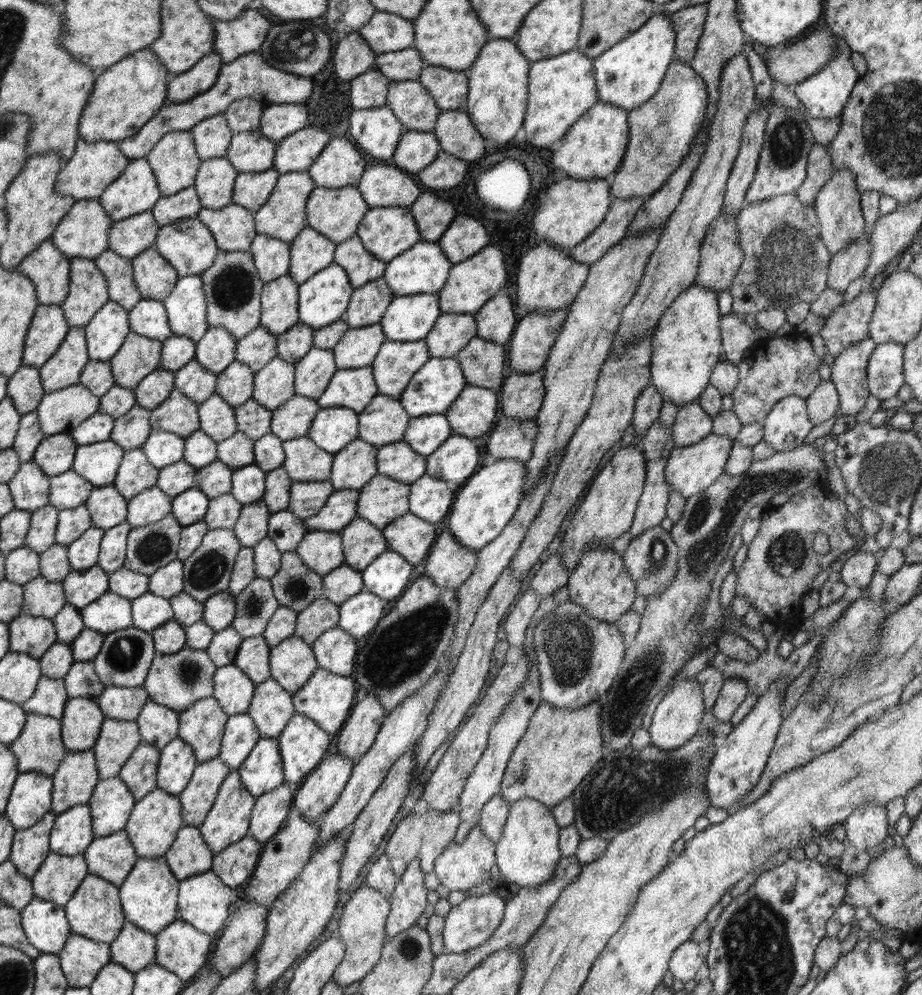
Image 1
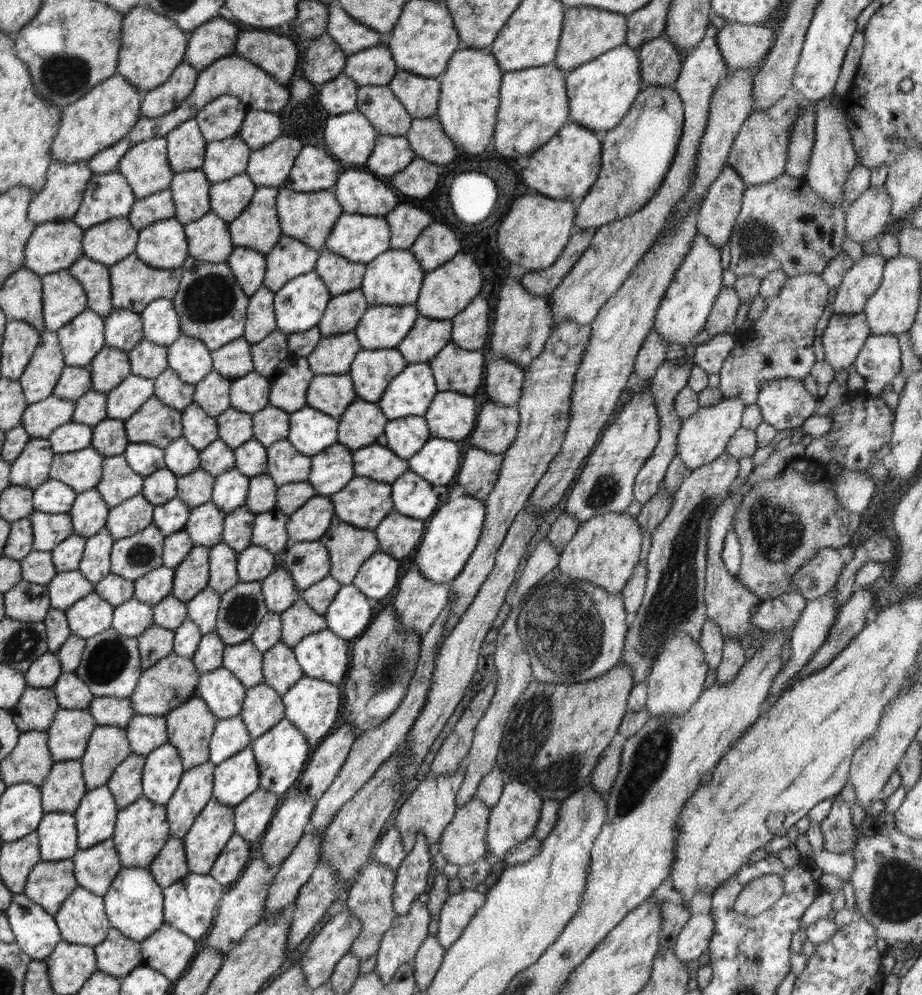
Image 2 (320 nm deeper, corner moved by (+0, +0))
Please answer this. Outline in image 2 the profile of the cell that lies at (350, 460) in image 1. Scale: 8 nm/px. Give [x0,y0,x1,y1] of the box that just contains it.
[308,442,354,496]

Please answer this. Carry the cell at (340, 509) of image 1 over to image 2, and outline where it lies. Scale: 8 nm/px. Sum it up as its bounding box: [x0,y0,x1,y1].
[286,495,335,542]

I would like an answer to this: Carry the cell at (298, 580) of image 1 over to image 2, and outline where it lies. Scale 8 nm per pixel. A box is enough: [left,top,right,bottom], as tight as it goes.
[261,566,300,614]

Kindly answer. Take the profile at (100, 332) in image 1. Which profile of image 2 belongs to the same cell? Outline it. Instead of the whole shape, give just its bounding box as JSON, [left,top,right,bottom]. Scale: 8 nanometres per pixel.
[56,309,103,367]

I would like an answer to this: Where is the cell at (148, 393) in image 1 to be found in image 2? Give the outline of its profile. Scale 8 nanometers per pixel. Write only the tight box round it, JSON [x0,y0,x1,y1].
[107,376,154,421]

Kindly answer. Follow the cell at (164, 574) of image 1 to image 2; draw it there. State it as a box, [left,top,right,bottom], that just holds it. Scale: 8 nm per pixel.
[133,565,175,607]

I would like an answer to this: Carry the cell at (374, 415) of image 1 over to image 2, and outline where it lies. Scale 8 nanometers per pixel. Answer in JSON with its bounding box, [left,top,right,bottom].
[337,397,389,451]

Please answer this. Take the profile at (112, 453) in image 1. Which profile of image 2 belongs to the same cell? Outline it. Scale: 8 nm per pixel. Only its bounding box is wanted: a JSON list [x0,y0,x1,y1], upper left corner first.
[49,446,103,494]

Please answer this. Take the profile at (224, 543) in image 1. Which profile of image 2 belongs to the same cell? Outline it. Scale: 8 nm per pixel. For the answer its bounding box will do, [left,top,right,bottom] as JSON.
[172,545,211,603]

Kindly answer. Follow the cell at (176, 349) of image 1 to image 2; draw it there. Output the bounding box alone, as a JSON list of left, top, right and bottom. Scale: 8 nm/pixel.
[128,339,168,380]

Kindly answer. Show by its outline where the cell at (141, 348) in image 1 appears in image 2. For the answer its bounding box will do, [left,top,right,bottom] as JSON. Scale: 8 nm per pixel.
[88,345,131,393]

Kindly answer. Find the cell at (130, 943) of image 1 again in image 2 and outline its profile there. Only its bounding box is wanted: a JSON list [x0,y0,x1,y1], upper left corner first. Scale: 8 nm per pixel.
[94,927,143,978]

